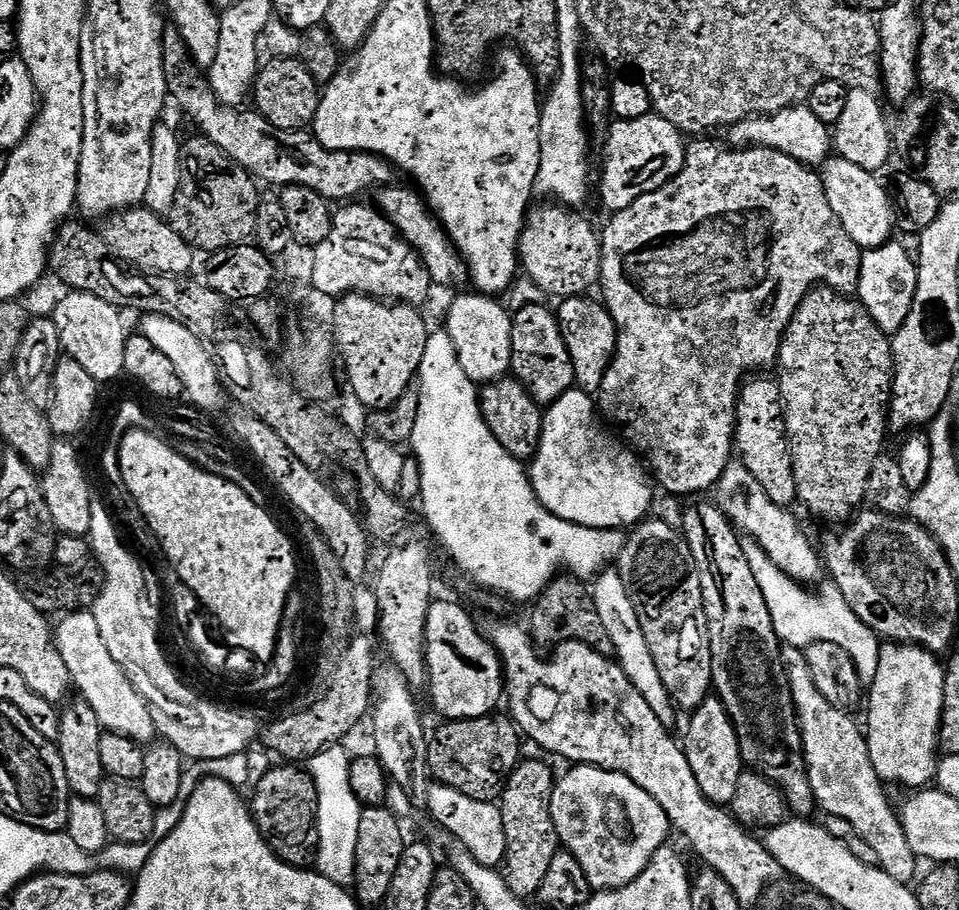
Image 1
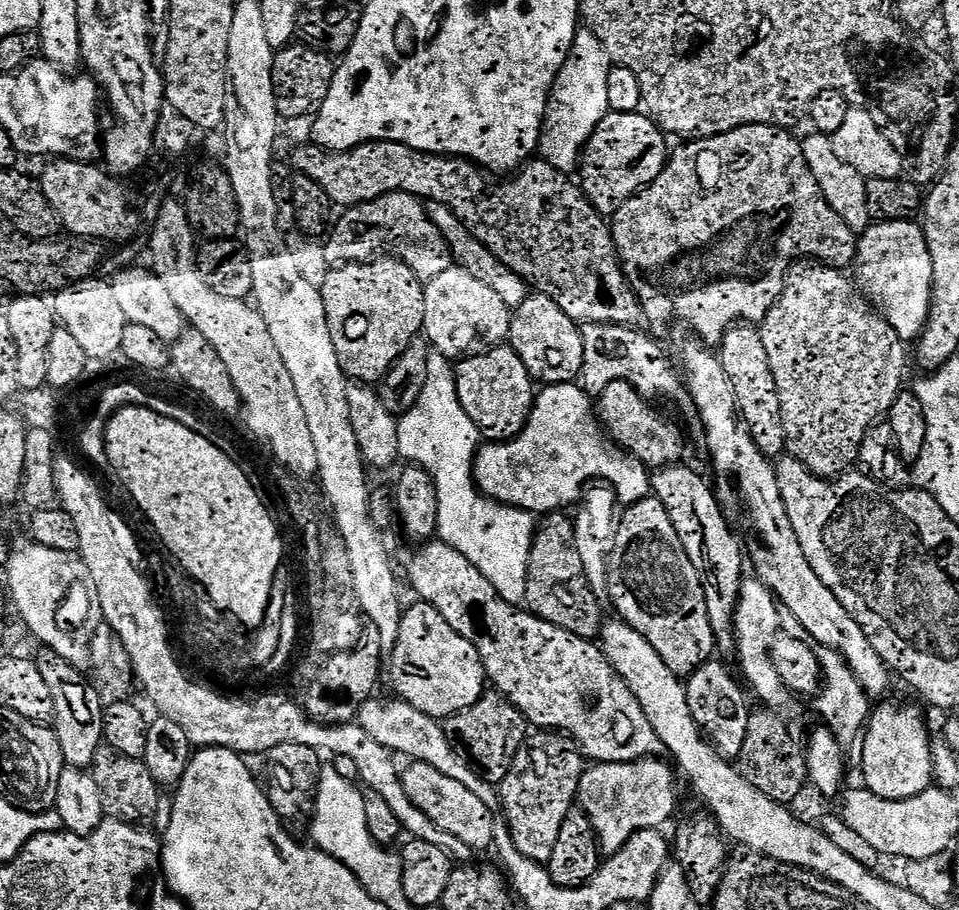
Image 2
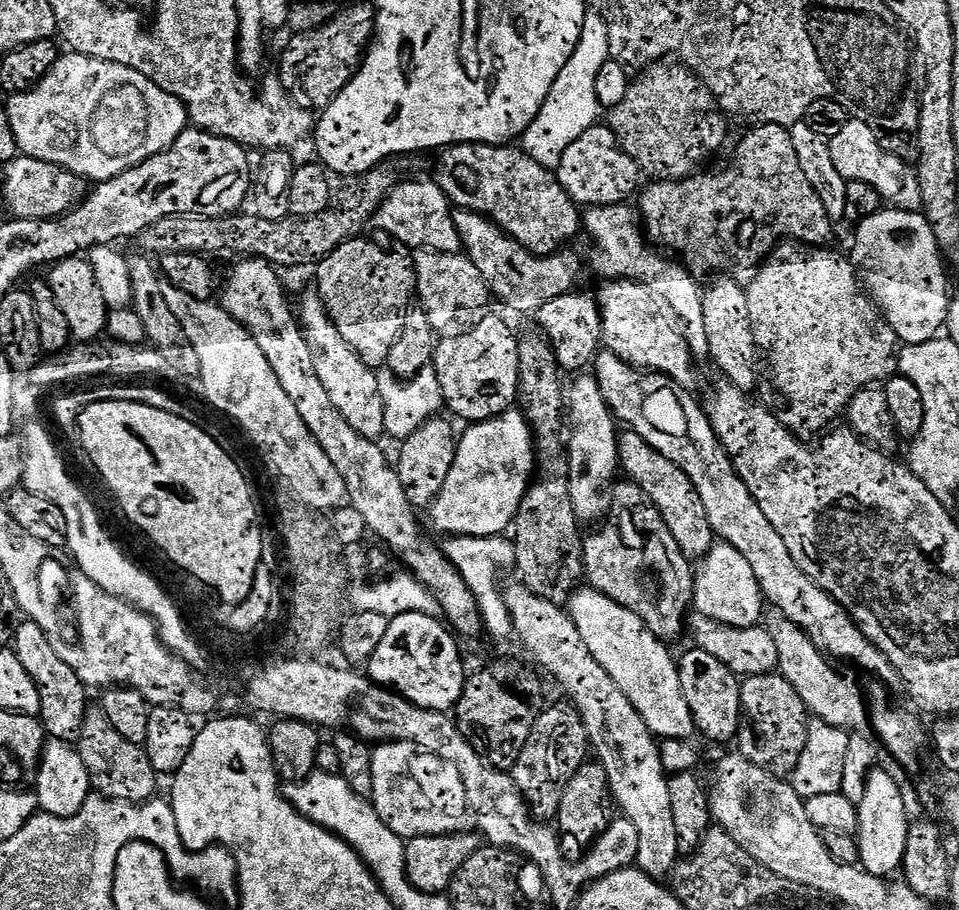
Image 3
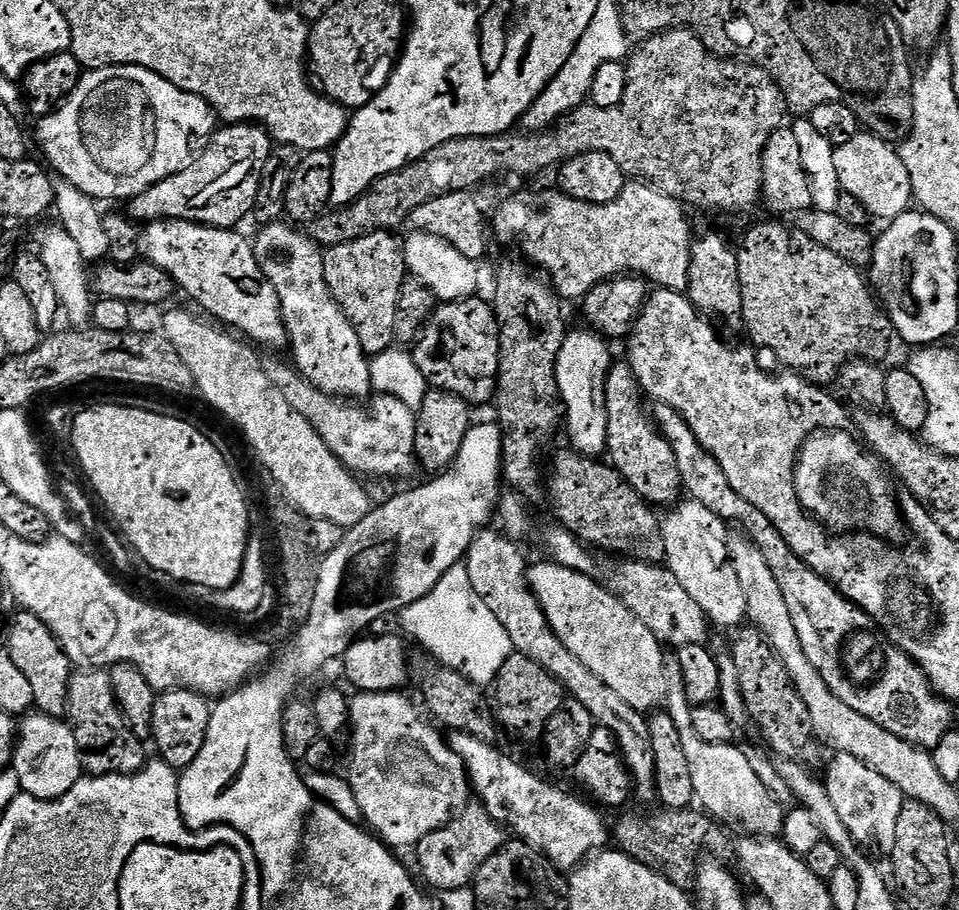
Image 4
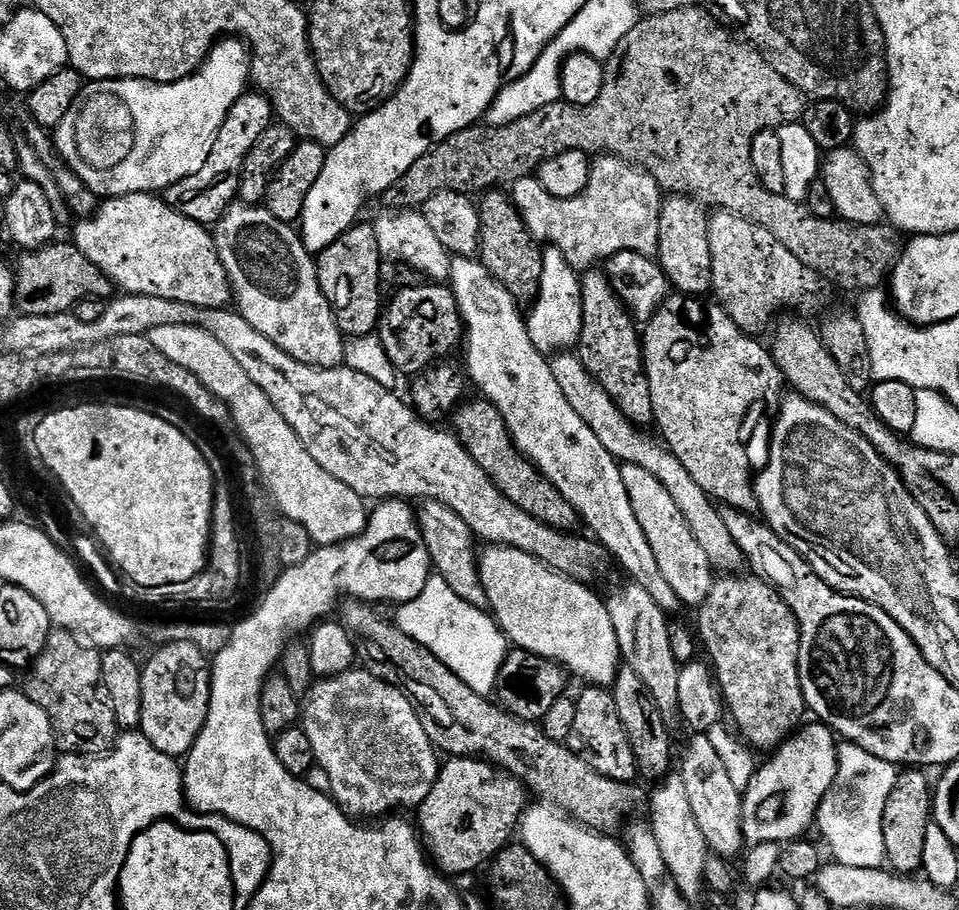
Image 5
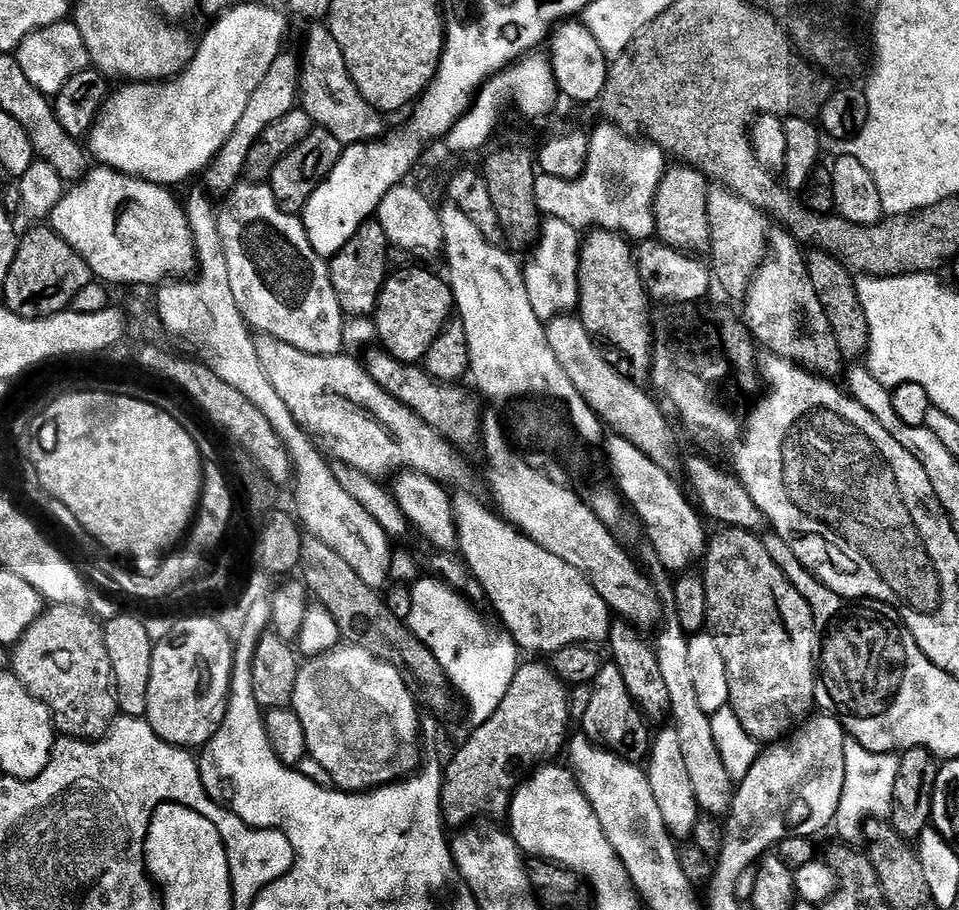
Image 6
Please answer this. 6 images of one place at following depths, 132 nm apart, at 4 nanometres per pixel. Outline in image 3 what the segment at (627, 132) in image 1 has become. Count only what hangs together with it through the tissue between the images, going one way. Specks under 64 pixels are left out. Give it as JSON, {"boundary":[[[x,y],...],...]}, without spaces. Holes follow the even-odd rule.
{"boundary":[[[608,126],[590,128],[571,142],[554,171],[568,197],[580,206],[623,204],[632,191],[637,191],[636,183],[642,180],[640,167],[620,149],[620,143]]]}

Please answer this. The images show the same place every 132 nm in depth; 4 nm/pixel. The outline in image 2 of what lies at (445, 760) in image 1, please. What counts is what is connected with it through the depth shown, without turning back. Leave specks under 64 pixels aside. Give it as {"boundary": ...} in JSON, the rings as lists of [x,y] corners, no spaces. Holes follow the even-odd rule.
{"boundary":[[[492,690],[487,694],[480,697],[478,702],[474,702],[466,710],[454,713],[453,716],[447,717],[442,724],[445,732],[445,737],[448,741],[458,742],[461,740],[464,743],[463,751],[466,753],[467,759],[471,761],[473,765],[485,768],[486,771],[492,772],[491,779],[499,782],[503,780],[506,773],[508,773],[508,767],[510,762],[514,758],[514,754],[520,748],[521,744],[526,739],[526,721],[499,692]]]}

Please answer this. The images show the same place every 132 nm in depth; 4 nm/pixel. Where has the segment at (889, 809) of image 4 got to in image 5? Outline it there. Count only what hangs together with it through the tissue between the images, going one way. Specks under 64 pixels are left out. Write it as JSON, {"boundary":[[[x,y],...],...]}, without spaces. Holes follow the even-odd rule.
{"boundary":[[[844,742],[839,745],[839,751],[841,769],[836,792],[839,808],[830,814],[819,813],[817,827],[821,827],[820,832],[828,840],[834,854],[833,859],[837,863],[854,868],[883,868],[889,861],[884,827],[897,767],[868,754],[863,745],[860,747]]]}

